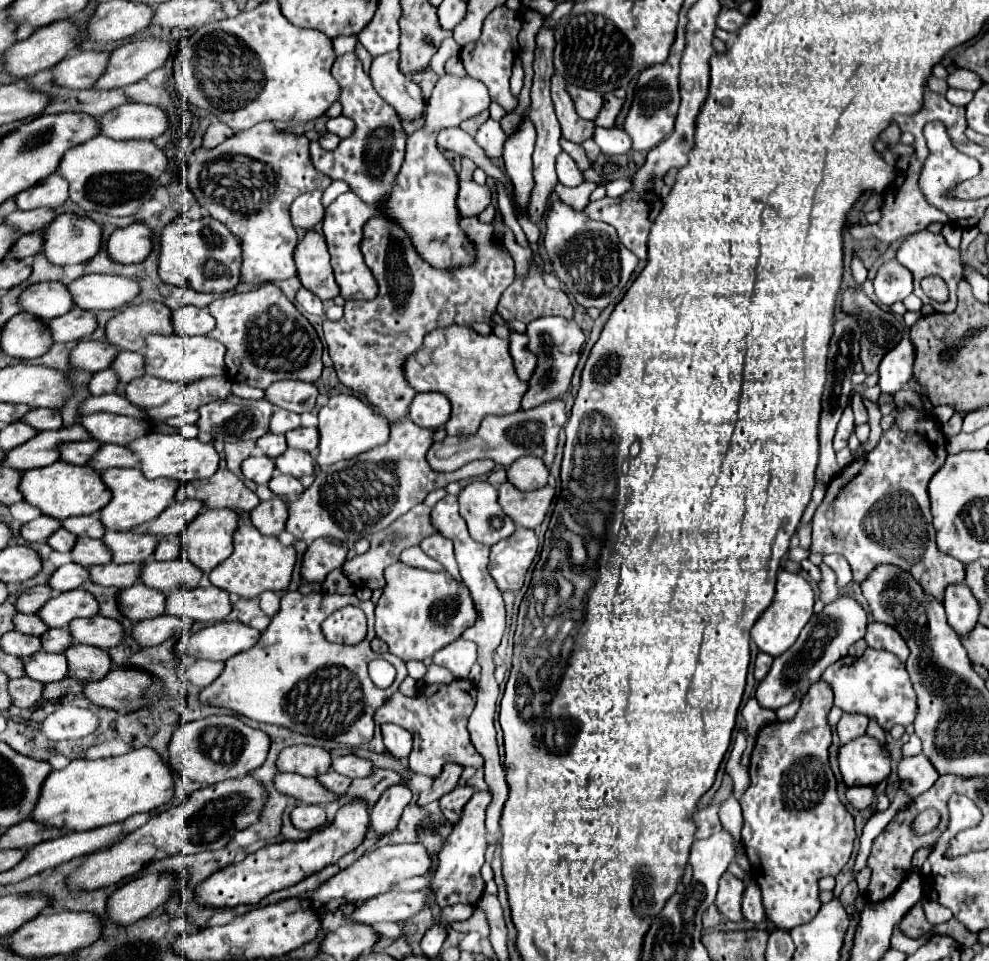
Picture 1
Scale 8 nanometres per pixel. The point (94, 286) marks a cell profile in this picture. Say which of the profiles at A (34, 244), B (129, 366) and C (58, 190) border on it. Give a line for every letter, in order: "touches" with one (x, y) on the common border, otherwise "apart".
A: apart
B: apart
C: apart

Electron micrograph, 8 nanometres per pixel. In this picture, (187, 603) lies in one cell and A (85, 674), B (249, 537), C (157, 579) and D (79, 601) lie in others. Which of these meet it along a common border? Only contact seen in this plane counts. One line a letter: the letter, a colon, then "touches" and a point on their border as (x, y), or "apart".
A: apart
B: touches (222, 589)
C: touches (183, 588)
D: apart

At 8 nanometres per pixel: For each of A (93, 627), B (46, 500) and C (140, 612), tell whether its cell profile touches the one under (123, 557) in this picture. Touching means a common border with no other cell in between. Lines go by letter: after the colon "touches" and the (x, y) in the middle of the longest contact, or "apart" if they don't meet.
A: apart
B: apart
C: apart

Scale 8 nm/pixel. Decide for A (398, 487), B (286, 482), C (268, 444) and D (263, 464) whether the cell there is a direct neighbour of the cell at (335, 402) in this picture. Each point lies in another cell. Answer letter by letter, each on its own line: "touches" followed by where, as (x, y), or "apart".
A: touches (359, 453)
B: apart
C: apart
D: apart

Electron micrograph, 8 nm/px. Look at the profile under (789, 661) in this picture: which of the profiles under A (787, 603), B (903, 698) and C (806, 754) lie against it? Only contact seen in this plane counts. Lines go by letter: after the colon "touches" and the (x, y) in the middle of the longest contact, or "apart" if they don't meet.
A: touches (796, 638)
B: touches (832, 664)
C: touches (809, 687)

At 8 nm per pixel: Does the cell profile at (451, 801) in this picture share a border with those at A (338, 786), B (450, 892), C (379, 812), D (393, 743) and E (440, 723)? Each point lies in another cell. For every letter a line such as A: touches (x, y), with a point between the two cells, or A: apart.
A: apart
B: touches (464, 807)
C: apart
D: apart
E: apart

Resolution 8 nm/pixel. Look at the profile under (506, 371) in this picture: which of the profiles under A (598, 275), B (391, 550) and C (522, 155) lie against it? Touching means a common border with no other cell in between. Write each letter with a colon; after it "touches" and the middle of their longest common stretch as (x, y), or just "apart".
A: apart
B: apart
C: apart

